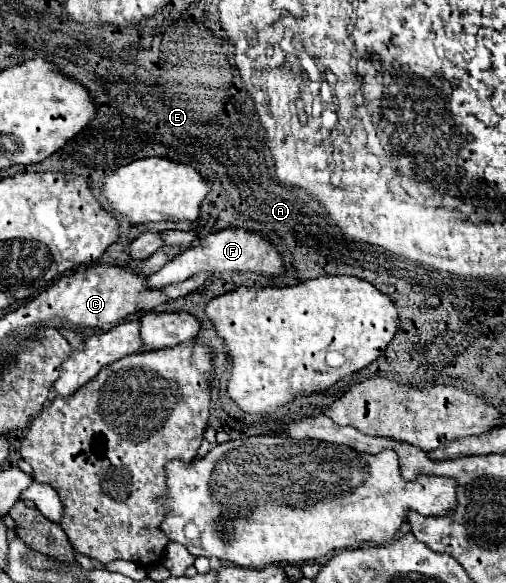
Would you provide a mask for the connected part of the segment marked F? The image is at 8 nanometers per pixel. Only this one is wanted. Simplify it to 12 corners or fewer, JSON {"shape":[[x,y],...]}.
{"shape":[[244,228],[202,244],[150,274],[150,288],[200,272],[282,274],[280,254]]}

